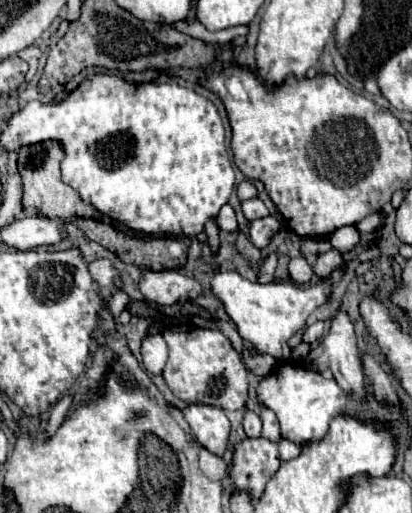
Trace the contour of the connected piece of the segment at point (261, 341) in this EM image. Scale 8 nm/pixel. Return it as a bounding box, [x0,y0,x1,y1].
[211,261,347,359]

